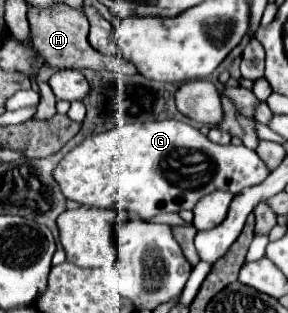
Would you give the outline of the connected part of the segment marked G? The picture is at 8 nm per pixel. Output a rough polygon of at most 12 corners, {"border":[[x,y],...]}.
{"border":[[176,121],[86,137],[66,199],[152,219],[262,183],[256,151]]}

